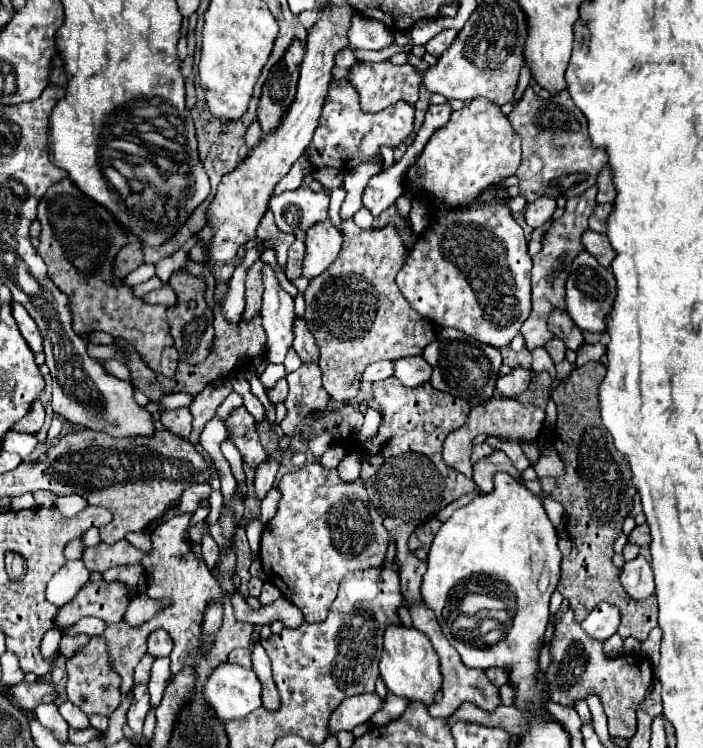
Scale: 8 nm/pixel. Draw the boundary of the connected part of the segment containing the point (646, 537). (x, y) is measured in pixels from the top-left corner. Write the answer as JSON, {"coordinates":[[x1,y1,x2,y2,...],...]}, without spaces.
{"coordinates":[[643,524,643,526,637,526,631,536,629,536,629,542,635,542,639,546,647,546,651,542,651,534,649,534,649,526]]}

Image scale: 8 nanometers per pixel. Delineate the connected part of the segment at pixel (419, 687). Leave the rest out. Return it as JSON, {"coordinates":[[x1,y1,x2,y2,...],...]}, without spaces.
{"coordinates":[[405,626,387,628,385,648,379,660,379,674,391,694,407,698,409,702,423,702,425,706,431,706,435,702,435,694,441,690,437,652,433,650,429,638,415,628,405,628]]}

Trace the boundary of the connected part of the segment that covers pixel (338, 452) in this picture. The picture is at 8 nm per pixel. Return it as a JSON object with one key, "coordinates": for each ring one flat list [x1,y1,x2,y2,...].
{"coordinates":[[329,446,327,450,325,450,325,454,321,456,321,464,325,466,325,468,335,468,339,462,341,462,341,458,345,456,345,448,343,446]]}

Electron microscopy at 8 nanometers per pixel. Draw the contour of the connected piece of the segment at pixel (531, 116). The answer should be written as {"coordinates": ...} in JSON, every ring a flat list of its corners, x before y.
{"coordinates":[[533,88,525,90,525,96,513,106,509,120,523,140,523,160,517,170,521,180,519,188,527,202,535,202,541,196,579,196,587,188,595,186,597,174,607,164,605,148,593,148,587,132,587,118,573,104,567,90,547,100,541,100]]}

